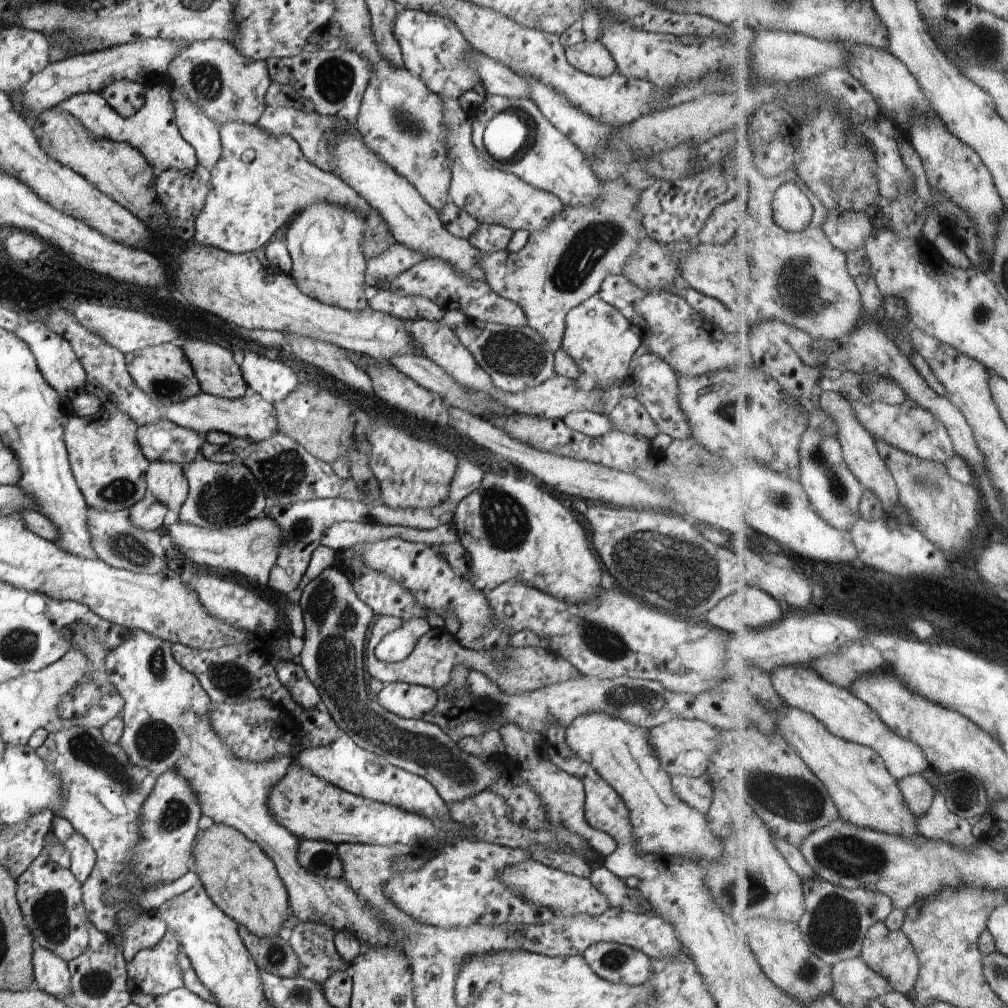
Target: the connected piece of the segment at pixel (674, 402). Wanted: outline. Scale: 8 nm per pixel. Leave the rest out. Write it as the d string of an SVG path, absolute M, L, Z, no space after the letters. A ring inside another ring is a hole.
M645 353L638 358L633 358L628 364L625 376L628 385L632 386L634 390L634 399L645 407L659 433L667 434L672 440L687 440L692 436L690 424L678 403L680 398L679 376L662 358L651 353Z

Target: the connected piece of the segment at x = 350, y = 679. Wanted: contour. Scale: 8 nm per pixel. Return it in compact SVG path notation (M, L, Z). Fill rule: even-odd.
M332 566L322 570L319 576L315 576L313 580L302 586L296 604L301 609L304 624L303 646L296 657L296 661L301 665L305 676L317 690L320 707L329 713L342 734L347 735L362 749L382 756L390 765L425 778L431 786L434 786L434 790L437 791L446 805L460 803L477 793L487 791L498 780L497 774L499 772L493 765L492 758L480 759L461 751L457 742L451 740L438 726L423 719L399 718L379 706L375 697L369 694L364 668L363 646L369 624L375 616L372 614L372 610L355 596L350 582L343 573Z

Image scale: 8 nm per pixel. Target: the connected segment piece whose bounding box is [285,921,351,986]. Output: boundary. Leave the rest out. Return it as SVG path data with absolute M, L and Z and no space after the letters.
M296 922L285 934L299 961L298 976L321 986L329 975L349 971L346 963L335 950L333 932L321 923Z

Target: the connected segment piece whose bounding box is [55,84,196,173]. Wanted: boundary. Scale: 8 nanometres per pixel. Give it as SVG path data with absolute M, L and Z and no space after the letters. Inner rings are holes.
M165 85L145 86L143 106L130 117L117 114L99 93L70 96L58 102L55 108L58 111L67 111L67 114L74 116L87 132L93 132L97 138L128 142L159 173L167 169L191 170L196 165L194 150L181 138L177 130L169 87Z

